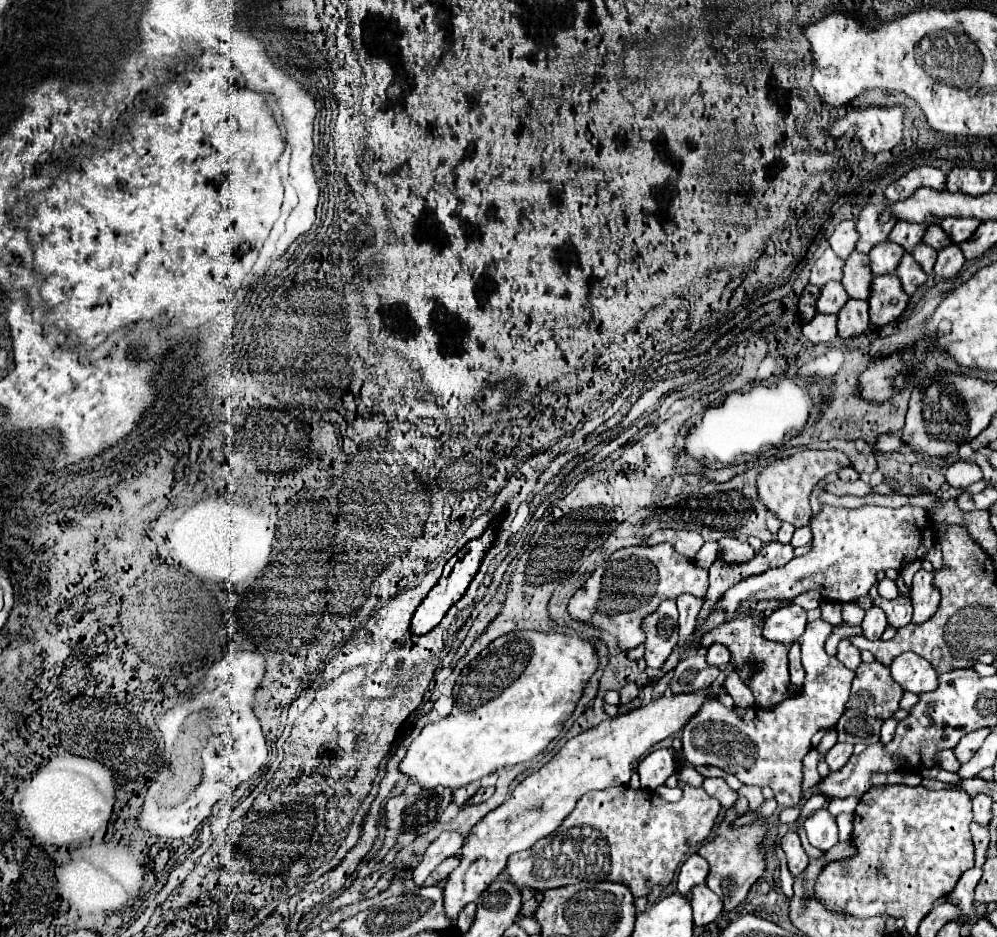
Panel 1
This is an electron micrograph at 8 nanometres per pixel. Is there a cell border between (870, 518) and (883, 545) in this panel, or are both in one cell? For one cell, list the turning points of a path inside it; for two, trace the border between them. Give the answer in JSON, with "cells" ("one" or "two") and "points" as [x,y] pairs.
{"cells":"one","points":[[877,530]]}

